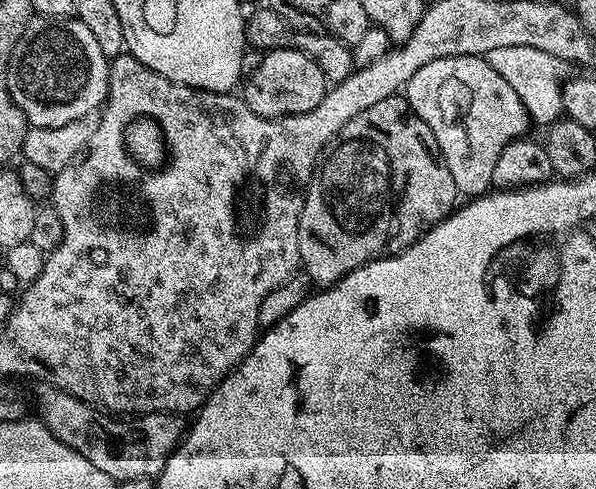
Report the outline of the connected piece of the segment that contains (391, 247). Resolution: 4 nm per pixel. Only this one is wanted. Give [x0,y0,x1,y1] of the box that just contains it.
[298,97,457,288]

